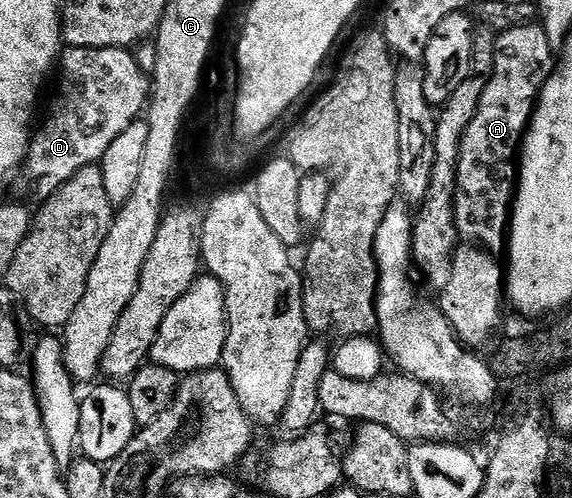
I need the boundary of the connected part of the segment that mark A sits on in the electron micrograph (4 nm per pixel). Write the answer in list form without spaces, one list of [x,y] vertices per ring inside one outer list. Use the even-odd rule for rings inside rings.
[[[524,24],[502,31],[495,40],[495,63],[485,84],[485,92],[477,104],[477,116],[469,120],[469,128],[465,128],[465,136],[460,140],[459,163],[456,166],[456,232],[464,243],[474,244],[496,256],[502,255],[507,245],[513,199],[517,193],[517,159],[531,125],[531,117],[535,115],[540,91],[538,85],[528,90],[515,90],[515,77],[518,74],[550,75],[553,69],[551,57],[553,51],[542,25]]]

